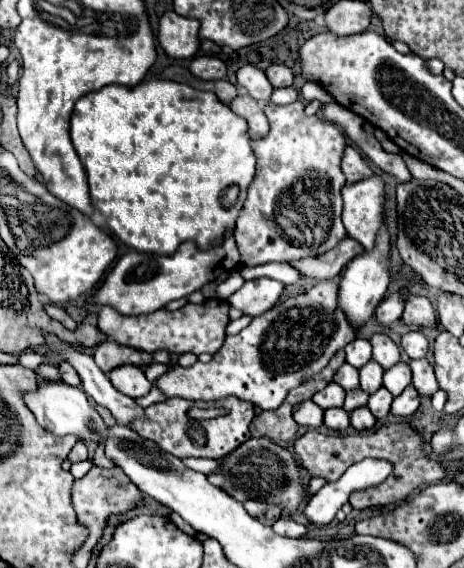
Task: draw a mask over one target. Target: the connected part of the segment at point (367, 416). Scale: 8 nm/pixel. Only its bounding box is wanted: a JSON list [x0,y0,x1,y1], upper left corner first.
[351,406,375,430]

